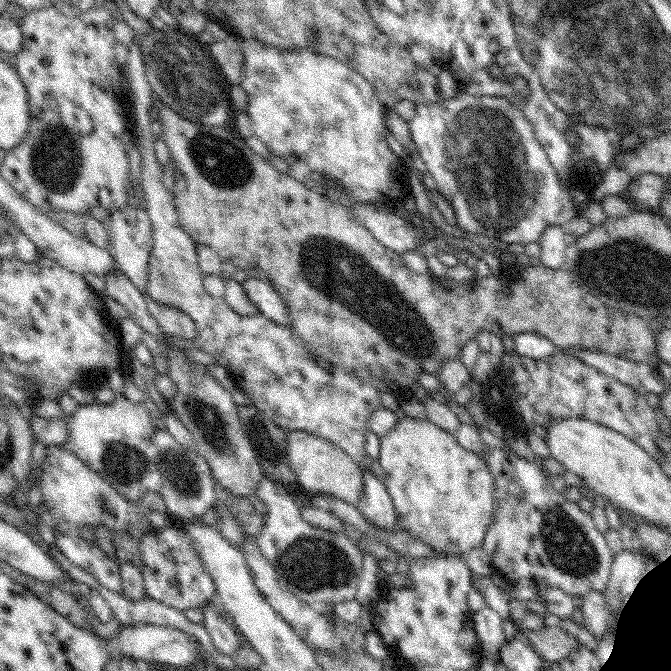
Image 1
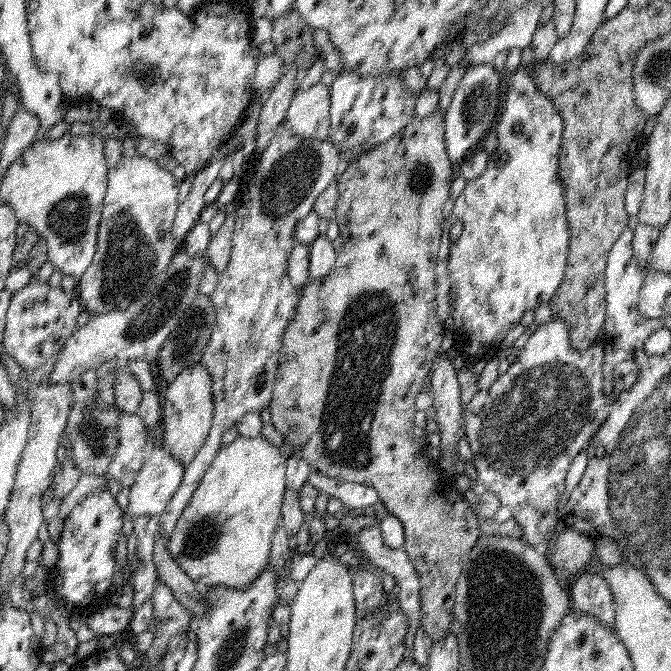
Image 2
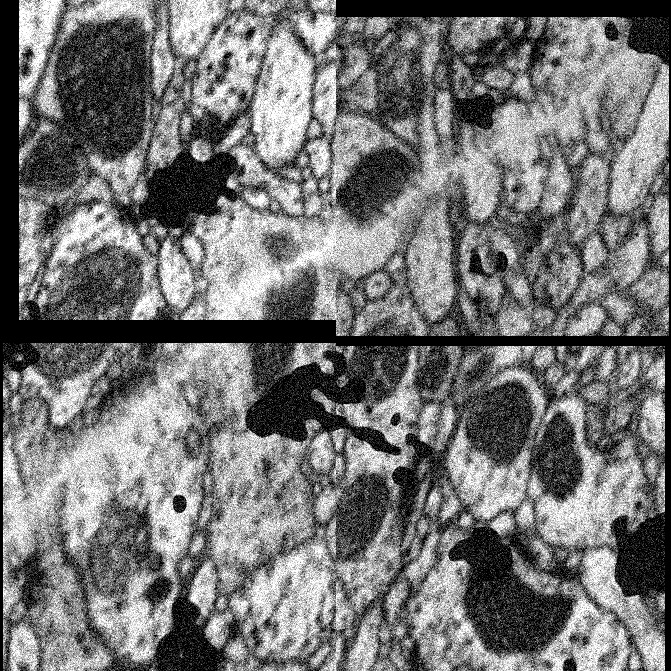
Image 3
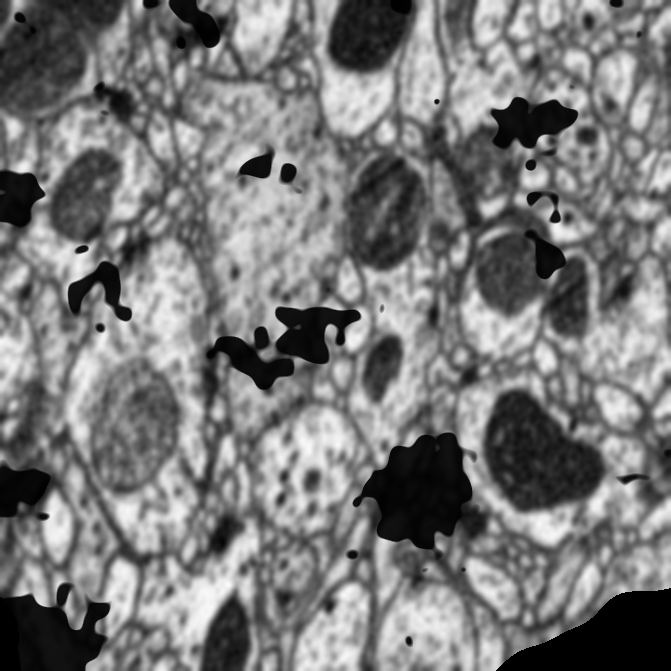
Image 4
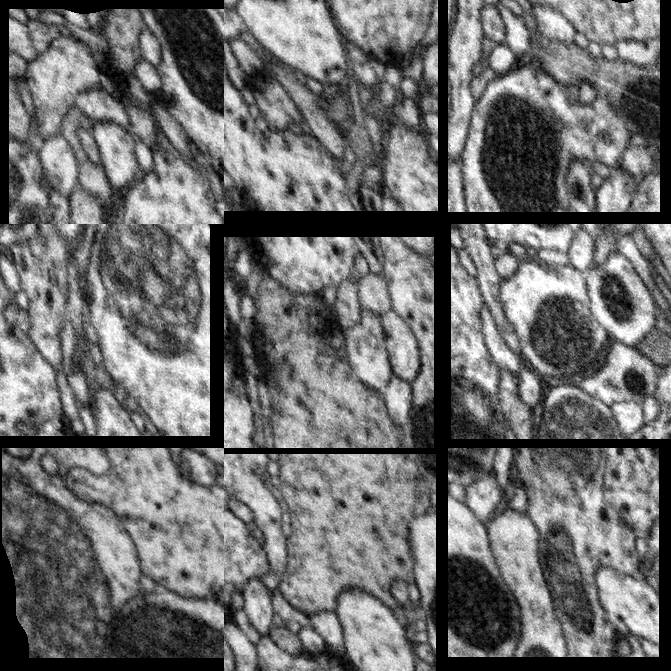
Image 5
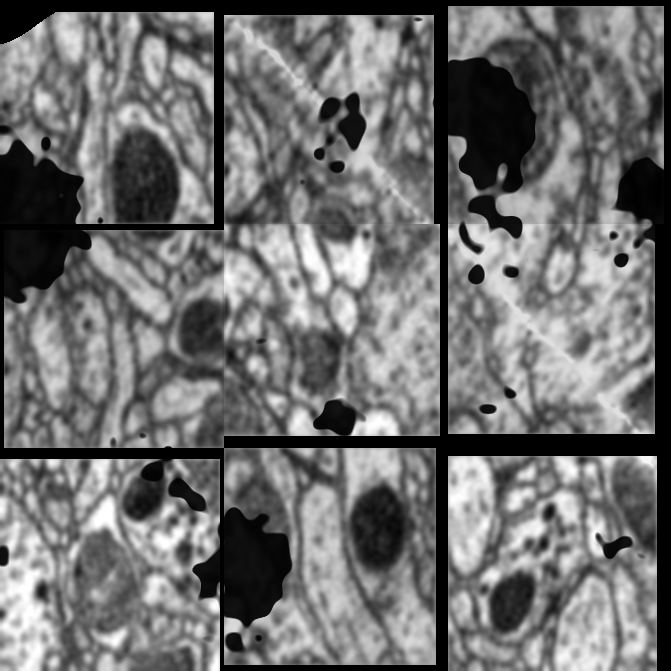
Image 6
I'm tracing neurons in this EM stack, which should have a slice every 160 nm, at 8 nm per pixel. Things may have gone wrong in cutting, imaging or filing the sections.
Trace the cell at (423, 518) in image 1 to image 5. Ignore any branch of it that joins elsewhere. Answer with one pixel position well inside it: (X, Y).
(475, 621)

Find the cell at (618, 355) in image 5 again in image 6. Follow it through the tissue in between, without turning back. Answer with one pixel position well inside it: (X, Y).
(178, 397)

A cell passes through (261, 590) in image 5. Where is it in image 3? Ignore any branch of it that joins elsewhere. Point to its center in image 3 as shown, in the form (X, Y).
(177, 284)

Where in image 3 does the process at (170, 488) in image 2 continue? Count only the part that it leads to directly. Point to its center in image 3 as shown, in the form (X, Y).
(480, 187)

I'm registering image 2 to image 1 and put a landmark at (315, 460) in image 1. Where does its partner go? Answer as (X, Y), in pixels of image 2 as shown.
(195, 387)

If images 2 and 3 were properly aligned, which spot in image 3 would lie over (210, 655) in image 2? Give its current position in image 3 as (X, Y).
(368, 62)

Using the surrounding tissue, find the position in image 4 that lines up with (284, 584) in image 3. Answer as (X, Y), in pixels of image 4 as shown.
(301, 451)

